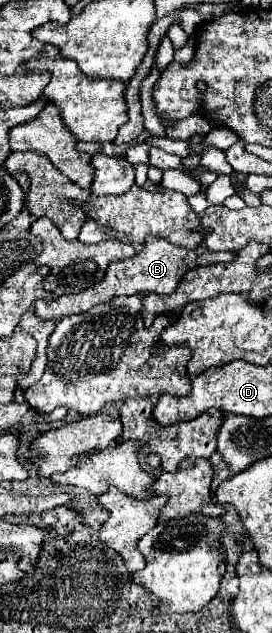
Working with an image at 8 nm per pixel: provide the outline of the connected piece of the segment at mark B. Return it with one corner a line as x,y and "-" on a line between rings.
147,237
143,243
143,249
129,259
123,261
115,261
107,267
107,273
103,277
103,281
95,283
93,287
77,293
77,295
63,295
57,299
39,299
37,301
37,315
43,319
59,319
63,315
69,313
85,313
87,309
91,309
97,303
105,303
111,301
115,295
135,295
135,293
159,293
159,295
169,295
173,293
173,289
177,289
179,281
183,279
183,273
187,273
189,269
195,269
199,265
213,265
213,263
223,263
223,261
233,261
237,255
231,251
211,251
207,249
203,243
197,249
183,249
173,245
169,239
161,239
161,237

